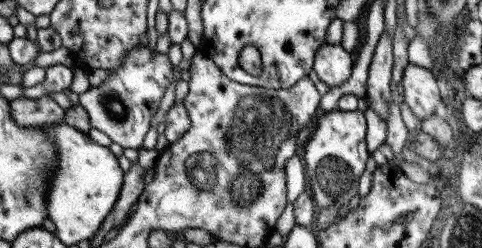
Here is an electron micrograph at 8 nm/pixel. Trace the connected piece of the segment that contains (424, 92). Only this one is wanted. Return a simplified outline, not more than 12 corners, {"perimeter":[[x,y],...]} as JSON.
{"perimeter":[[408,63],[403,102],[419,121],[433,117],[444,98],[427,68]]}

